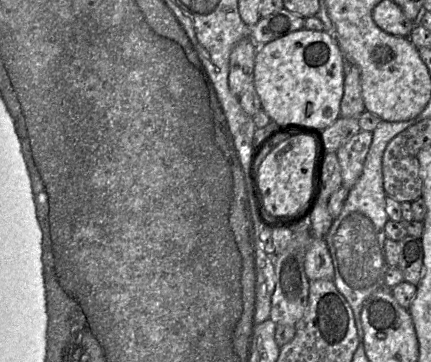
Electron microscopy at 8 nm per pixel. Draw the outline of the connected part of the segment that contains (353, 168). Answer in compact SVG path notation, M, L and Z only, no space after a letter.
M360 130L336 151L346 188L351 189L361 176L372 140L373 132Z

